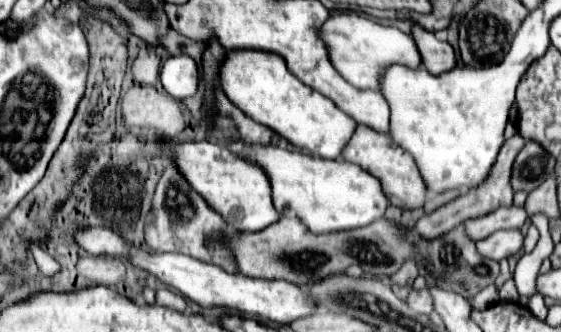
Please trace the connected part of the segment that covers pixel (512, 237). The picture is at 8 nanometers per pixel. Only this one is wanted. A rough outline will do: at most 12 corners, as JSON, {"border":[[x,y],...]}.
{"border":[[499,230],[477,242],[477,252],[501,260],[523,248],[519,230]]}

